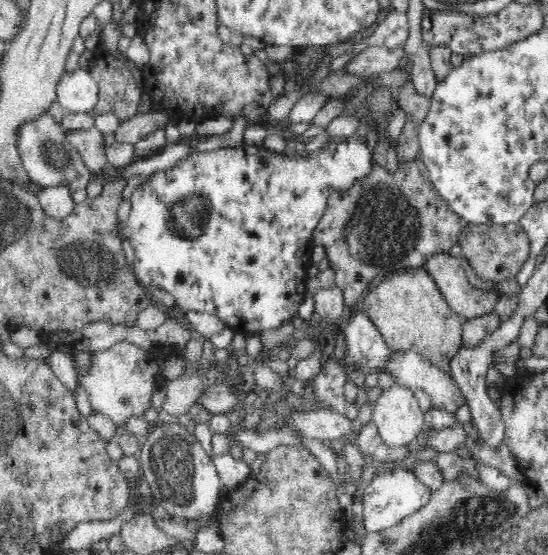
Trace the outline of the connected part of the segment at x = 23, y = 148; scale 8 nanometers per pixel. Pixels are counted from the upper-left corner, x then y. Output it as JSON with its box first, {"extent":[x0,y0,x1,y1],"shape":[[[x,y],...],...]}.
{"extent":[16,112,93,194],"shape":[[[42,112],[40,116],[16,128],[17,152],[32,184],[42,188],[62,186],[72,194],[78,189],[87,188],[93,172],[85,166],[76,148],[68,141],[65,131],[49,112]]]}

